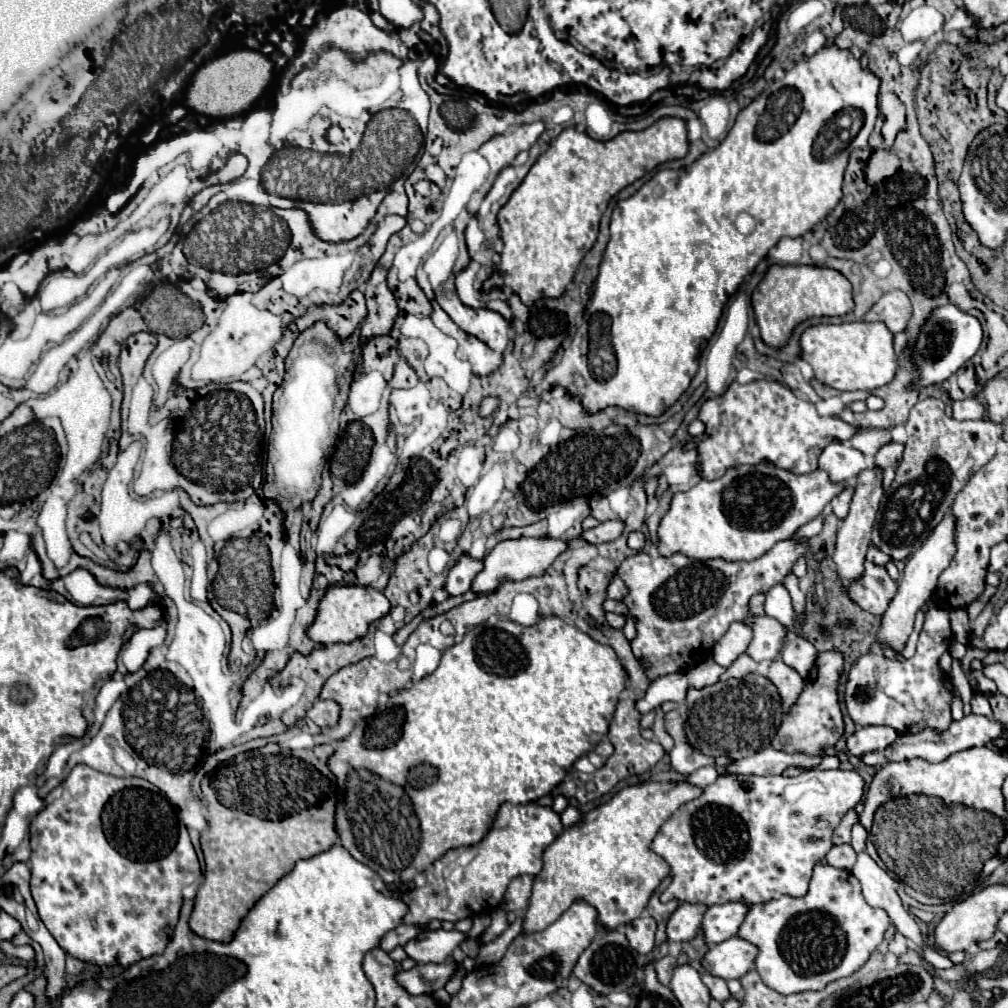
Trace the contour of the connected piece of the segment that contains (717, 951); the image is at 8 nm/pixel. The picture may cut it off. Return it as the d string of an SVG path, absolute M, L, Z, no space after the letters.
M734 936L720 944L710 946L710 950L702 960L702 966L706 968L708 974L724 980L742 978L748 970L752 970L756 952L758 950L754 944Z

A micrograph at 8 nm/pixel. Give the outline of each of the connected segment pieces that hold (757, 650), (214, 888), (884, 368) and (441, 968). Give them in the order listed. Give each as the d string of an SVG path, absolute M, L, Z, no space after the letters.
M750 616L746 624L752 628L754 638L746 650L750 658L756 662L770 662L778 656L782 648L782 638L786 634L784 626L770 616Z
M318 744L310 750L300 750L300 754L262 752L252 750L238 754L202 778L202 792L208 802L208 828L200 836L206 872L200 884L194 910L190 916L190 928L208 940L228 942L236 932L240 920L246 912L286 874L292 870L296 860L312 858L332 844L338 842L334 828L334 808L338 786L336 778L326 766L328 756L334 752L332 744Z
M844 322L810 326L800 336L802 358L814 368L818 382L836 390L874 390L896 374L892 332L882 322Z
M444 962L444 964L416 964L412 970L400 970L396 972L396 980L406 992L418 996L418 994L430 994L438 988L444 988L452 972L456 970L456 964Z

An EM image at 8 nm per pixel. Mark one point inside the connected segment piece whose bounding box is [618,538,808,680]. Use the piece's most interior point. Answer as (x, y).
(682, 607)

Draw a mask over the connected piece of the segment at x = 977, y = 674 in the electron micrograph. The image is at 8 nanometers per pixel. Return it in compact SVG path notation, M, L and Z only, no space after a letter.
M968 670L968 674L978 682L980 690L982 690L984 694L994 694L994 692L996 692L996 684L994 684L992 680L988 680L988 678L982 674L982 670Z

